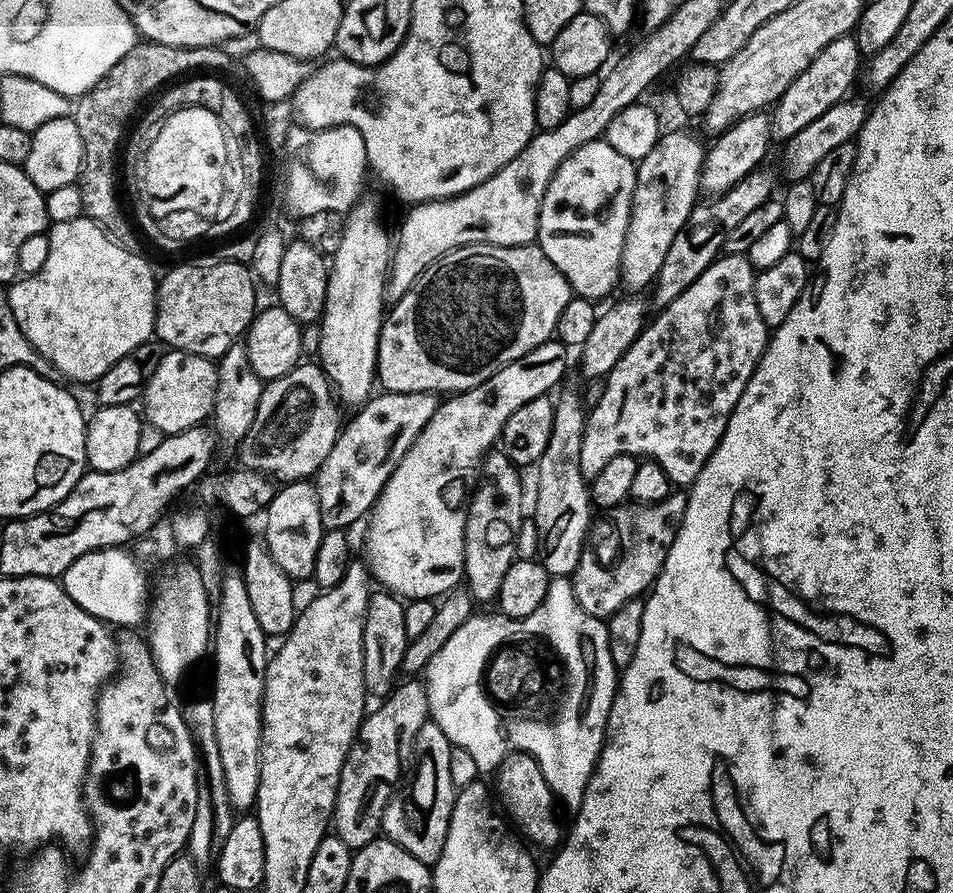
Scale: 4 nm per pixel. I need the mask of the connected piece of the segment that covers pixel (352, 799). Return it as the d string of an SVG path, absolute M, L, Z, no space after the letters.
M416 678L405 680L408 681L405 684L397 683L392 691L377 703L380 705L373 712L371 709L361 720L360 728L356 731L356 740L350 746L340 771L336 809L332 812L330 824L334 829L334 835L342 838L342 842L346 842L346 846L353 850L366 846L371 840L377 839L381 835L386 806L390 802L393 792L411 769L414 742L418 738L418 730L422 730L422 726L429 723L430 720L427 687L421 681L419 684L416 681L419 679Z

